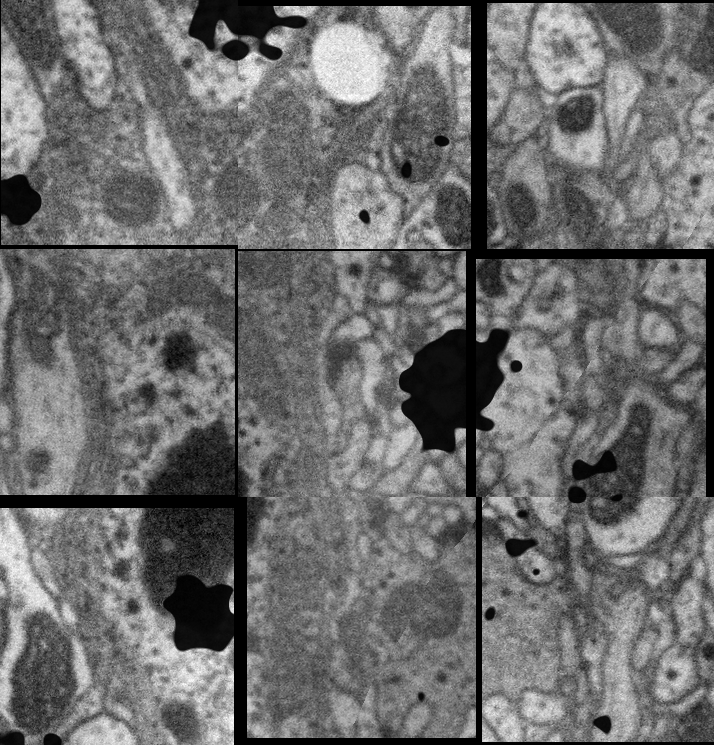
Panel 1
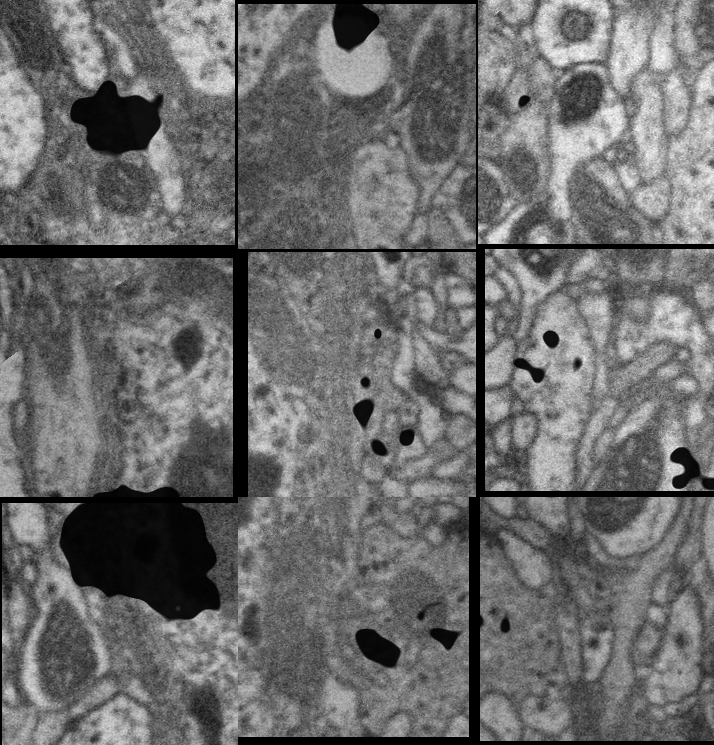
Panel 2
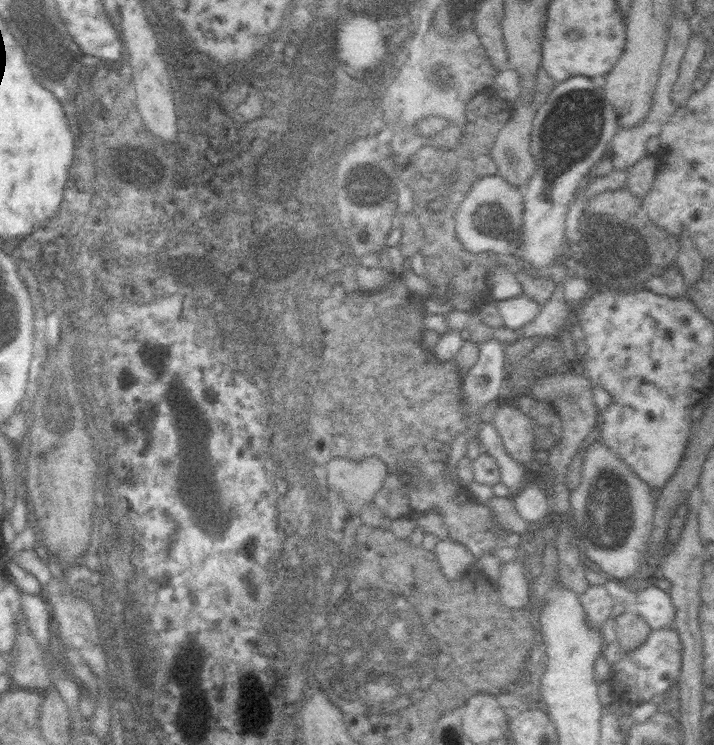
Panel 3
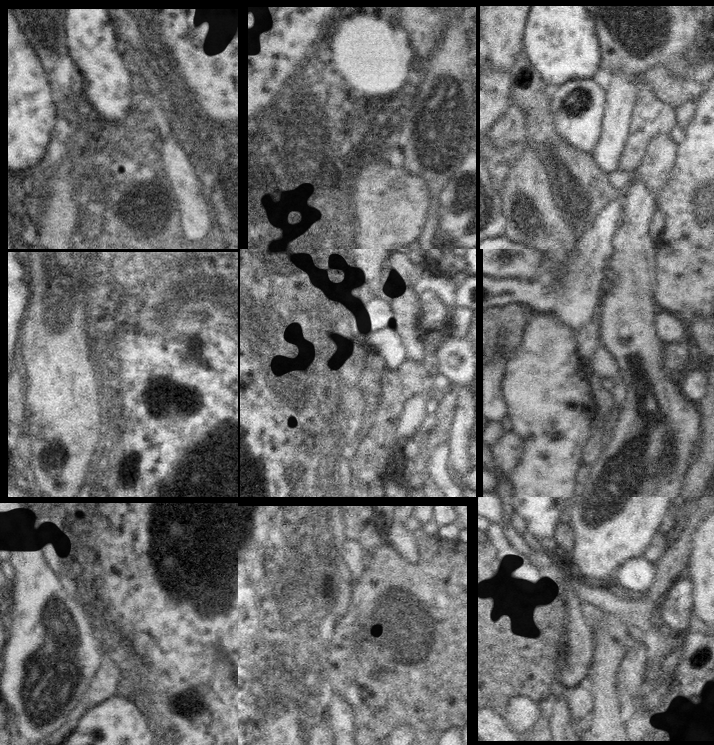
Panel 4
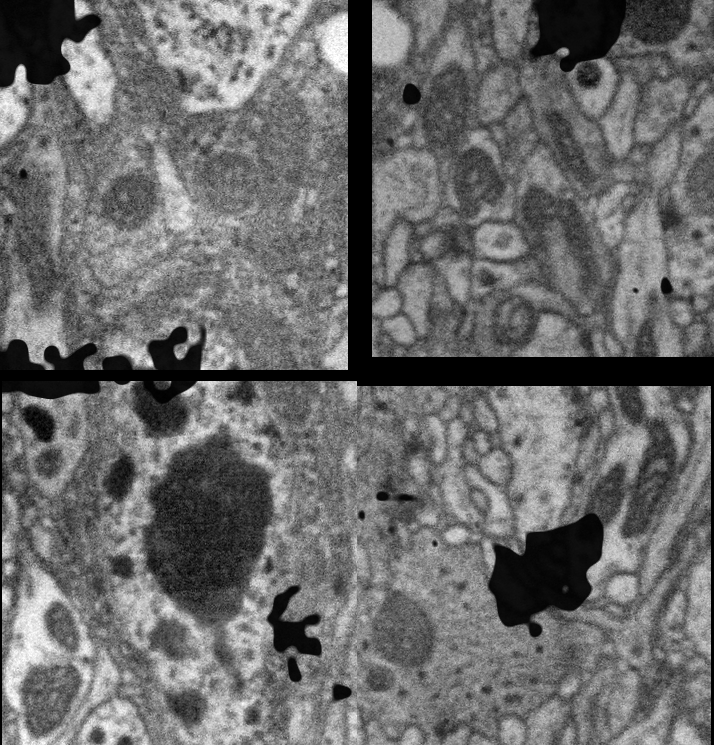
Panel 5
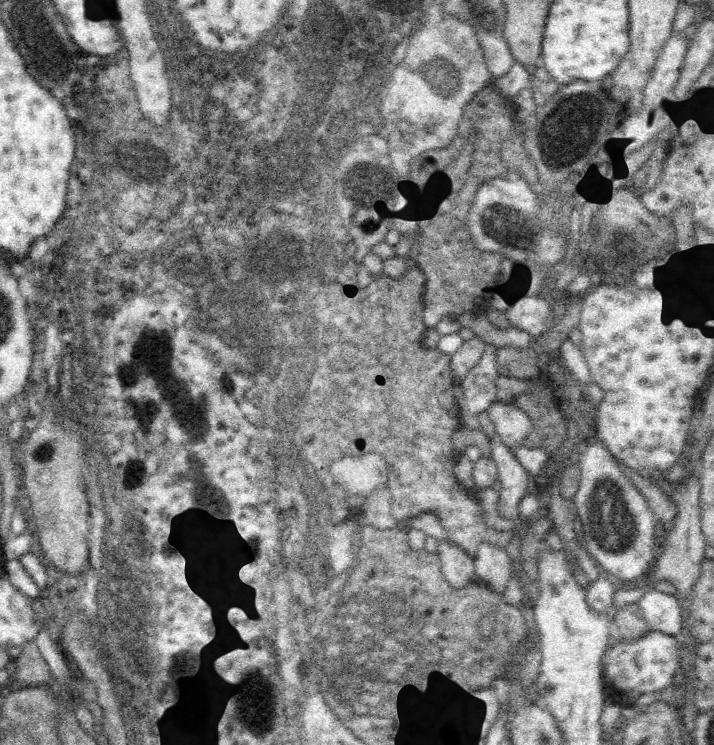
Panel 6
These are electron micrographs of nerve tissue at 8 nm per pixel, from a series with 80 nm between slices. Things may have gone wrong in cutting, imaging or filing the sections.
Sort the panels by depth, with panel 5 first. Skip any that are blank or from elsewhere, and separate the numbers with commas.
5, 4, 1, 2, 3, 6

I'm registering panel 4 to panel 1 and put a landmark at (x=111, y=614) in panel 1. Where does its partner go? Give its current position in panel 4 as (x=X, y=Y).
(x=122, y=599)

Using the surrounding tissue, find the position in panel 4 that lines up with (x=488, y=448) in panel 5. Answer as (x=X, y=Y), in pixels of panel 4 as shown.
(x=498, y=435)

